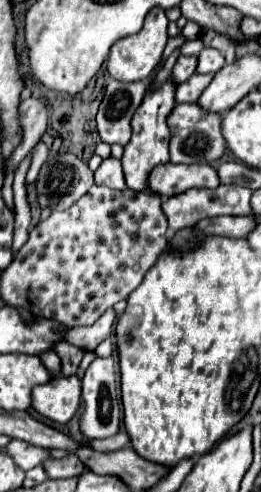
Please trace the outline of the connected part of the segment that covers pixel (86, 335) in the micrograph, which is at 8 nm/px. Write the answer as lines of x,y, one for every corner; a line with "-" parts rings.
108,309
94,325
88,325
88,327
72,327
68,333
66,333
66,341
88,351
88,349
96,349
106,337
112,335
112,329
114,329
114,323
116,323
116,311
114,309

